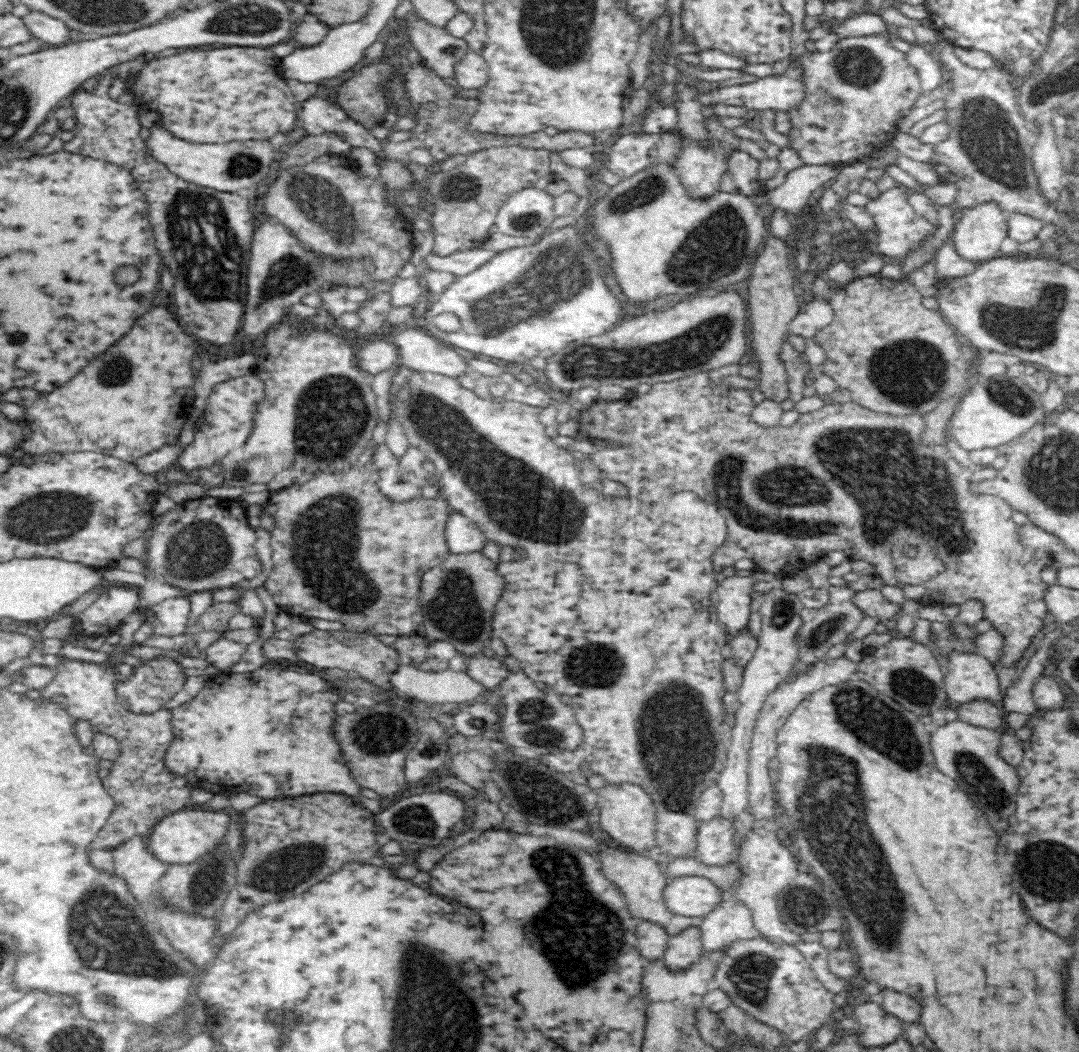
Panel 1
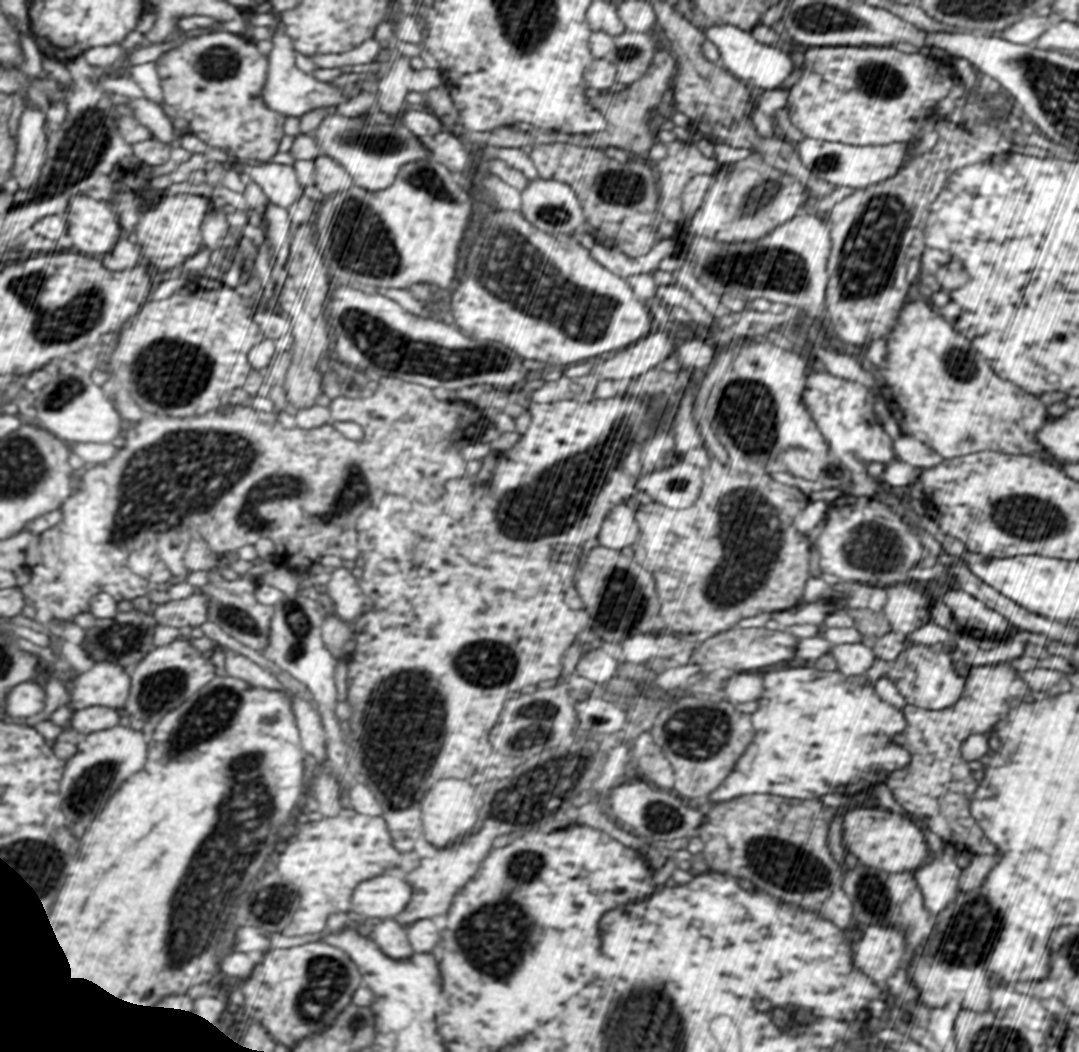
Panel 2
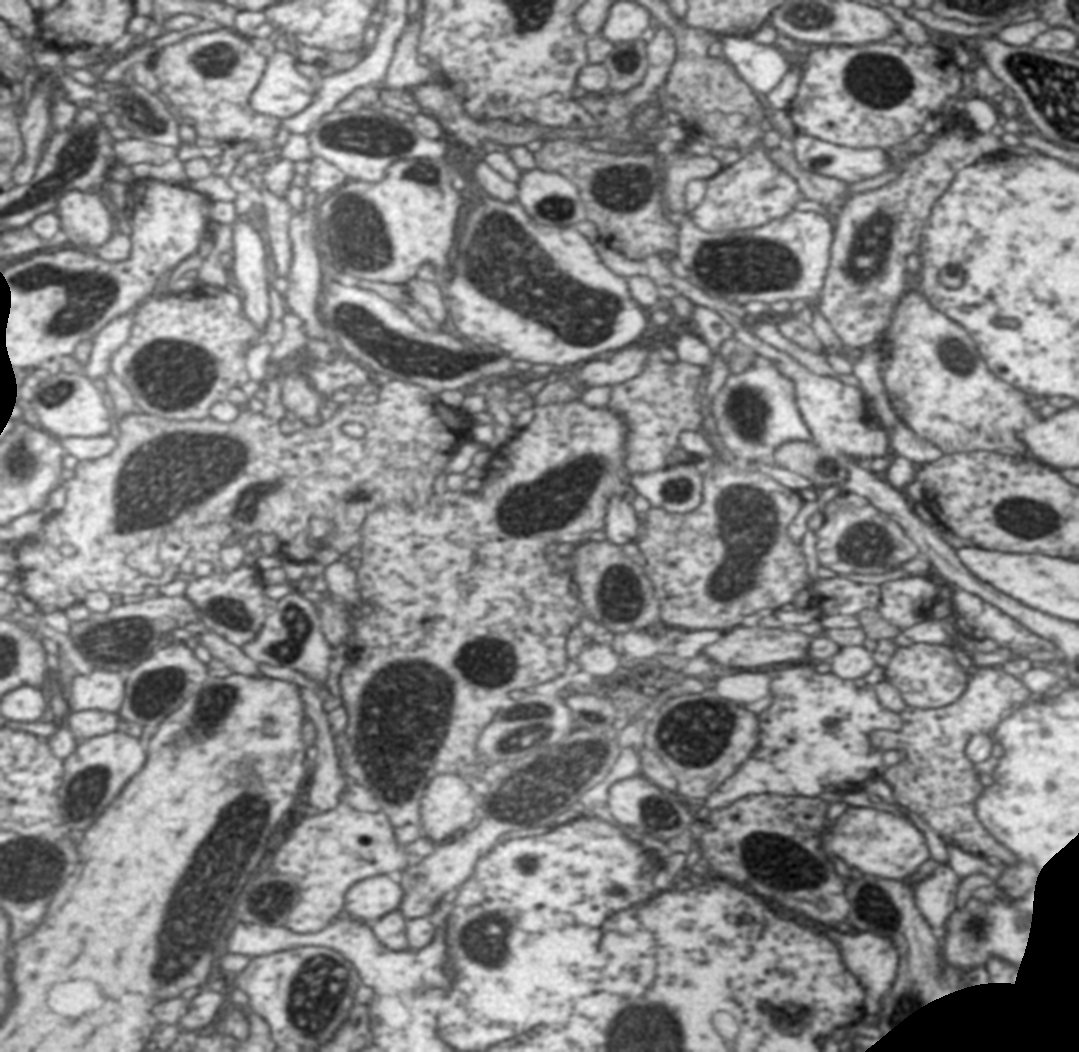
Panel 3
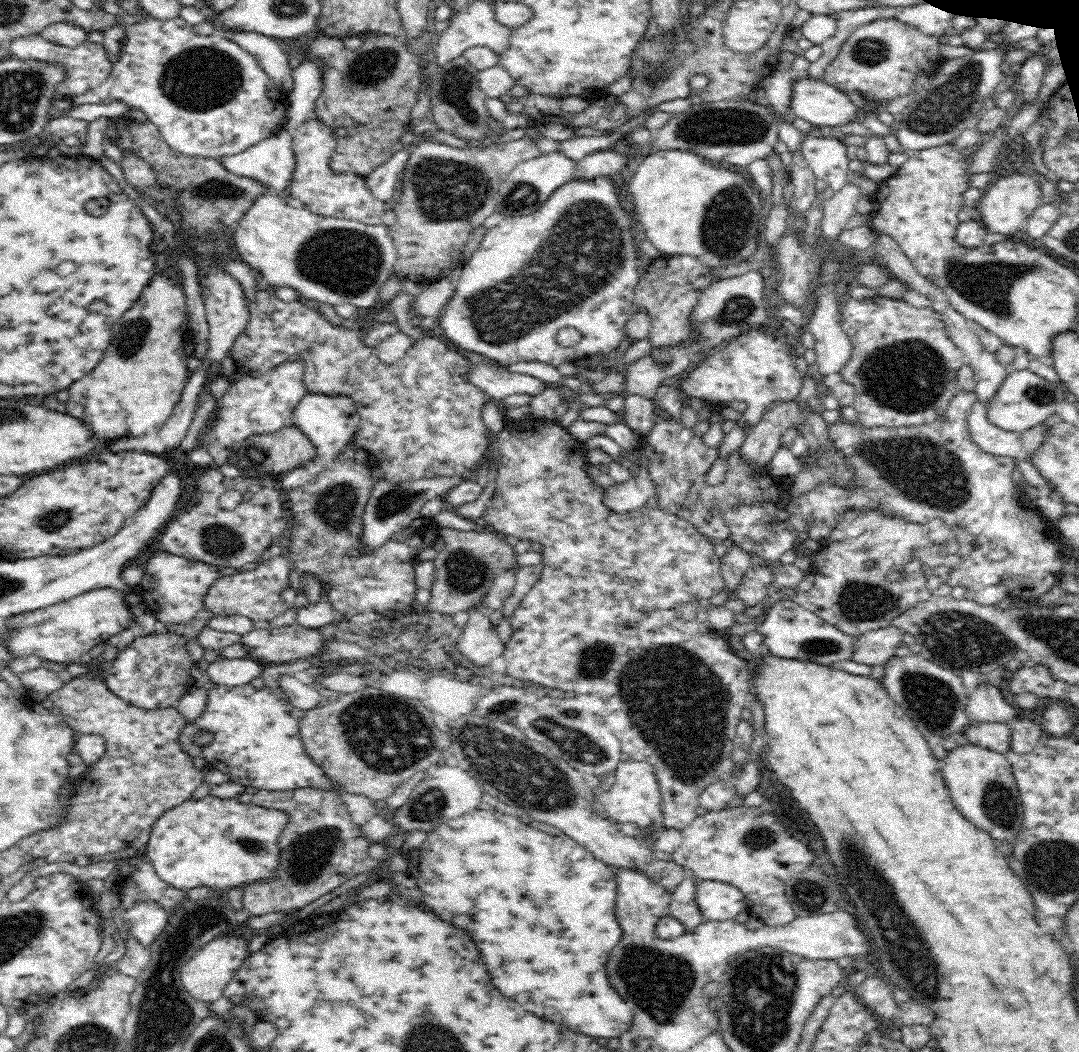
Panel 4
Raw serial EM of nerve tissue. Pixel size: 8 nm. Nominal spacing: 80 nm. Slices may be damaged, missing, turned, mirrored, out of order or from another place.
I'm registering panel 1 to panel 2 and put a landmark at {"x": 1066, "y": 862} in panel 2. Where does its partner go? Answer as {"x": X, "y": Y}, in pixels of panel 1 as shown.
{"x": 12, "y": 862}

